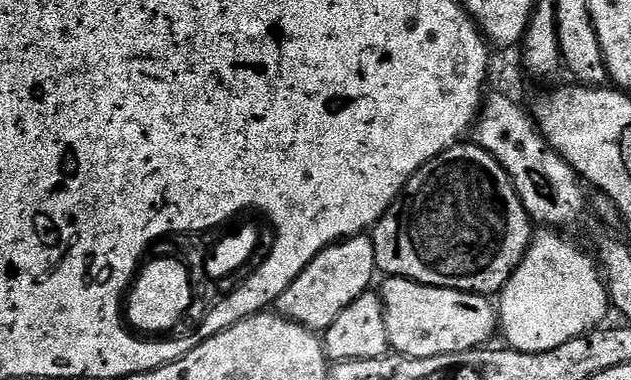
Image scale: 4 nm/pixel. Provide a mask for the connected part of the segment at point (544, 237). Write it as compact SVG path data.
M554 229L542 232L531 239L527 254L497 298L501 338L503 334L510 349L526 354L561 348L561 344L602 327L607 310L609 314L607 283L596 259Z

